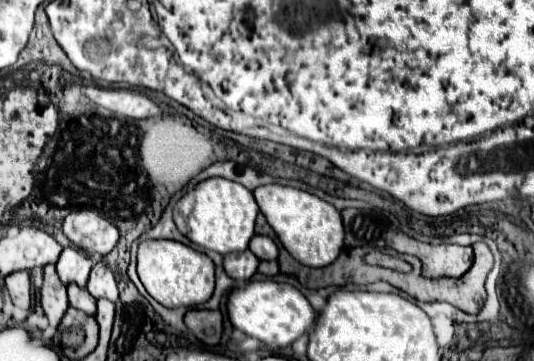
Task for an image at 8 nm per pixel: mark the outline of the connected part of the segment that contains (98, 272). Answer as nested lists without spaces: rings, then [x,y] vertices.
[[[97,263],[91,269],[87,291],[95,299],[103,297],[103,299],[109,299],[113,303],[119,299],[119,291],[117,291],[117,283],[115,283],[115,277],[113,277],[113,271],[105,263]]]

